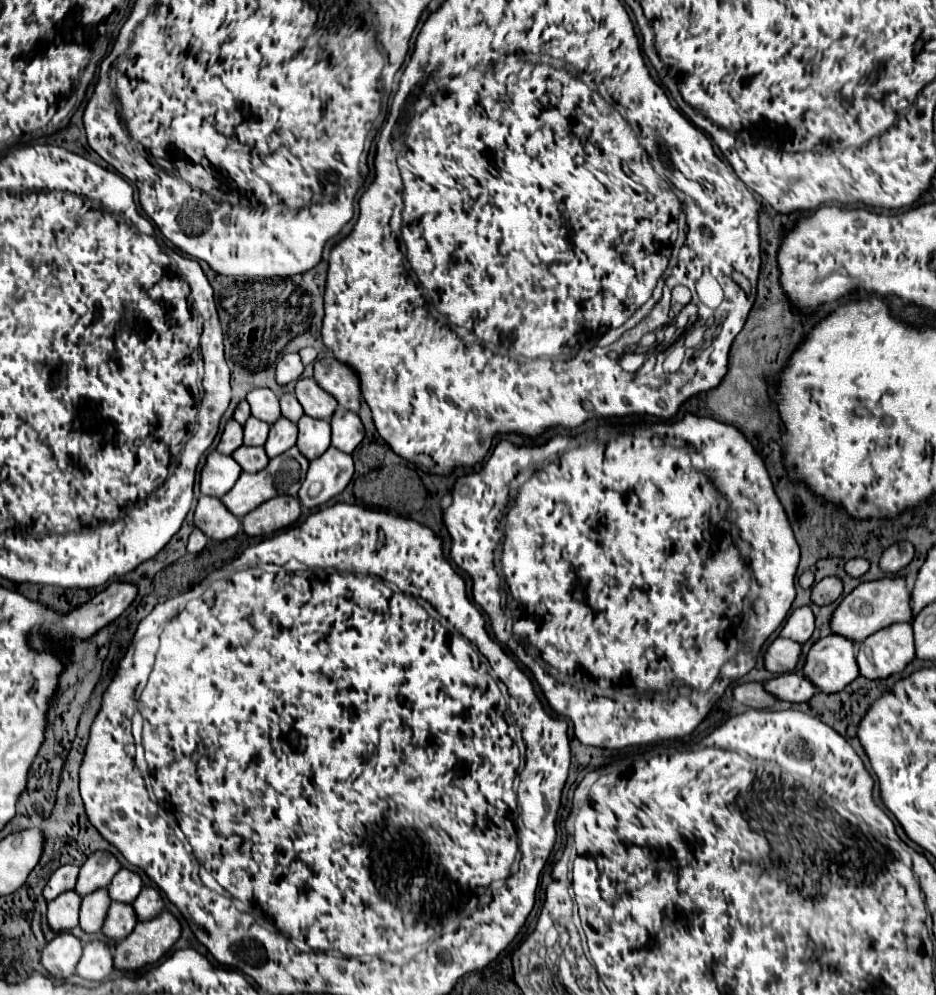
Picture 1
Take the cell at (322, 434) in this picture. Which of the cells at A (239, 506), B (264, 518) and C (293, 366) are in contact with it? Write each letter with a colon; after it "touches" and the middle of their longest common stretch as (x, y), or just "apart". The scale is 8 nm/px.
A: touches (301, 453)
B: apart
C: apart

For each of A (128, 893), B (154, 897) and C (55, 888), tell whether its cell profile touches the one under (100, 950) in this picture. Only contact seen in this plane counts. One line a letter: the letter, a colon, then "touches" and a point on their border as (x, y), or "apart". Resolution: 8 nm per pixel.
A: apart
B: apart
C: apart

